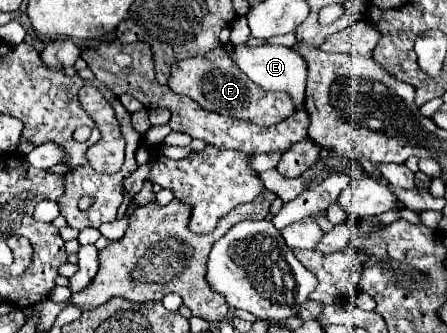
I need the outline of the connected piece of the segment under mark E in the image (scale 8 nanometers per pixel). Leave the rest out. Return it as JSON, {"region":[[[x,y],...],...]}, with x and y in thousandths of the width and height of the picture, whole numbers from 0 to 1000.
{"region":[[[501,132],[510,150],[510,168],[528,198],[577,258],[591,270],[617,270],[617,276],[644,276],[653,288],[653,306],[662,324],[680,312],[680,270],[685,270],[685,240],[689,240],[689,204],[680,174],[640,138],[609,138],[609,132],[582,132],[582,138],[555,138],[555,132]]]}

